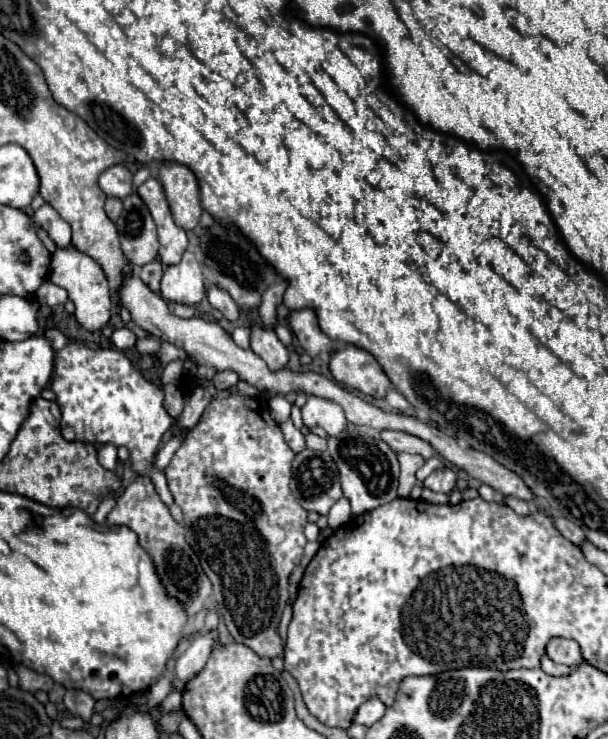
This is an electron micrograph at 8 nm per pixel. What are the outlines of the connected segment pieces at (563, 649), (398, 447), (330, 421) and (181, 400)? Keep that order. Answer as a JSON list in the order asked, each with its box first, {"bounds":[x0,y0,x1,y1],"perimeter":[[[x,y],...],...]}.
[{"bounds":[545,638,583,666],"perimeter":[[[551,638],[545,650],[547,650],[547,656],[559,664],[577,666],[583,660],[579,644],[575,640],[569,640],[569,638]]]},{"bounds":[381,430,433,458],"perimeter":[[[381,430],[381,440],[387,442],[391,446],[393,452],[409,452],[409,454],[421,454],[423,458],[431,458],[433,456],[433,448],[429,442],[399,432],[399,430]]]},{"bounds":[301,396,347,436],"perimeter":[[[307,396],[307,404],[301,408],[303,422],[307,428],[323,428],[329,436],[337,436],[347,428],[347,418],[343,414],[343,408],[337,402]]]},{"bounds":[163,384,185,418],"perimeter":[[[167,384],[167,386],[163,388],[163,392],[165,392],[165,402],[163,402],[163,406],[165,406],[167,414],[169,414],[171,418],[177,418],[177,416],[181,414],[183,406],[185,406],[185,394],[183,394],[181,388],[175,386],[175,384]]]}]

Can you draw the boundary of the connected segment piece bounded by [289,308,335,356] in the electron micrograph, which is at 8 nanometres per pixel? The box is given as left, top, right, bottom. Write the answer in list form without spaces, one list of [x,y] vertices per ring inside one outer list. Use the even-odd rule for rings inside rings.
[[[305,308],[305,310],[299,310],[299,312],[291,312],[289,328],[293,330],[297,342],[303,346],[303,350],[309,356],[335,352],[333,342],[321,332],[319,322],[317,322],[317,314],[313,310]]]

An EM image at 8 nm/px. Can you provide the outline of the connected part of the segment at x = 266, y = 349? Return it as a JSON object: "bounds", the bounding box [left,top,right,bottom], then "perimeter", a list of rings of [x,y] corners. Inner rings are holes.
{"bounds":[251,326,289,370],"perimeter":[[[253,326],[251,332],[251,350],[265,360],[269,370],[281,370],[289,362],[289,350],[283,348],[277,334],[273,330],[261,330],[259,326]]]}

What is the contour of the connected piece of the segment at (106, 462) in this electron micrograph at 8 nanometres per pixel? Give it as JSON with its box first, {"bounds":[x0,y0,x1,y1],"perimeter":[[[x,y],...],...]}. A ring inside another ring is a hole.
{"bounds":[99,444,117,470],"perimeter":[[[105,444],[99,448],[99,462],[101,466],[105,466],[107,470],[113,470],[117,468],[117,448],[111,446],[111,444]]]}

